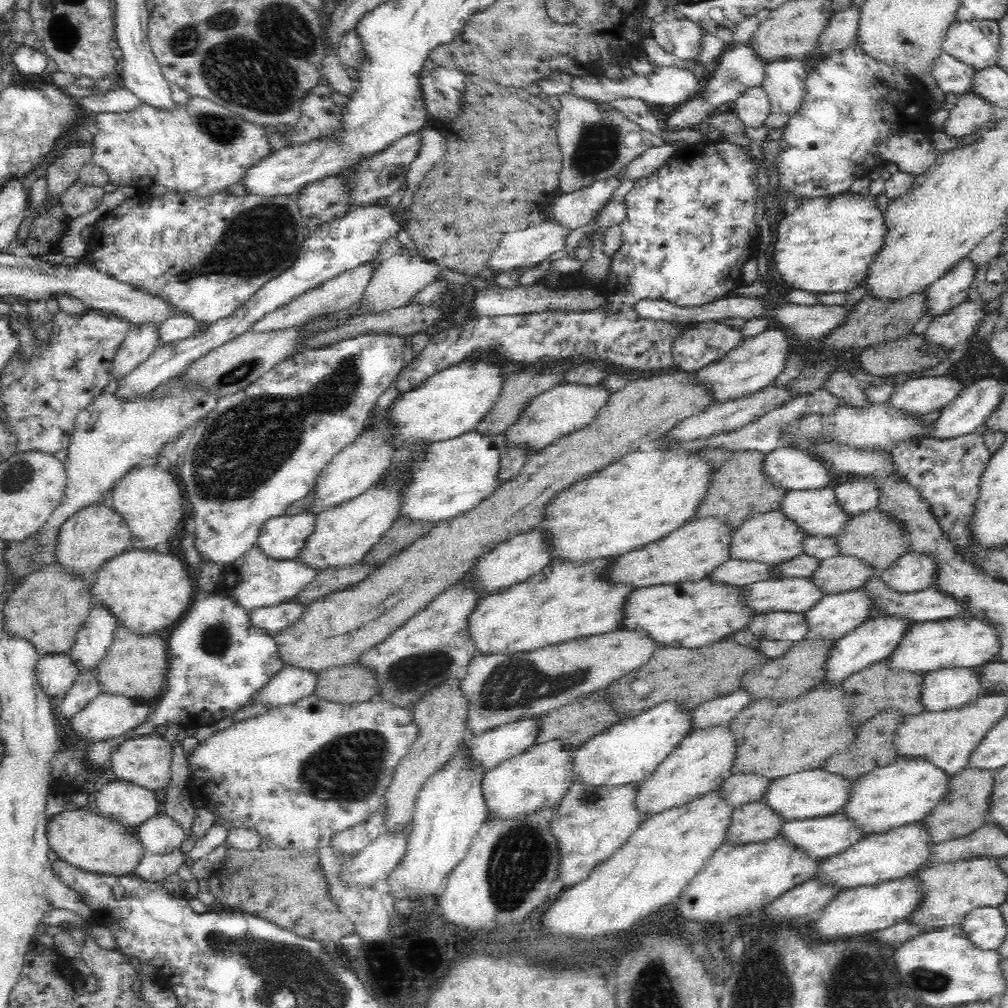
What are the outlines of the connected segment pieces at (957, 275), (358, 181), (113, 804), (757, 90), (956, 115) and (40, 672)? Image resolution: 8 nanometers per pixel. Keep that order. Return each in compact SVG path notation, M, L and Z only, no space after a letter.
M970 256L957 260L924 290L928 301L927 314L941 315L959 302L964 302L976 276L977 268Z
M416 131L396 140L385 150L357 162L345 173L345 188L347 188L345 204L348 204L348 209L367 207L372 200L396 194L402 182L406 180L405 174L410 164L418 158L420 150L422 150L422 132Z
M113 780L94 792L99 813L129 829L135 829L158 812L156 791L138 783Z
M762 86L748 88L730 107L748 128L760 128L771 116L769 95Z
M969 91L959 95L956 106L949 111L950 117L942 128L945 134L958 138L972 135L978 128L986 125L996 108L980 93Z
M69 652L44 653L36 664L36 675L48 697L62 699L72 688L79 670Z

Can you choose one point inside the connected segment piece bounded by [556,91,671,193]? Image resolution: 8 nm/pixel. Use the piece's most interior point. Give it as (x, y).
(596, 142)

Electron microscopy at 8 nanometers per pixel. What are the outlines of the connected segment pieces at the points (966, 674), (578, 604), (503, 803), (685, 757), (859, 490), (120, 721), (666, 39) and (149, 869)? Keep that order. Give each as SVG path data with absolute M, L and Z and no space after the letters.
M948 667L924 674L924 710L943 711L964 706L980 697L983 684L974 667Z
M553 558L549 566L530 576L526 582L512 584L496 594L482 597L474 613L469 619L470 635L474 645L478 647L478 654L514 654L534 650L536 647L550 646L559 642L566 642L581 636L604 634L623 628L627 618L626 600L637 588L627 582L613 582L609 578L612 564L619 560L614 558L596 558L584 564L577 564L572 560Z
M550 739L533 744L520 754L493 766L484 774L482 784L484 797L488 801L488 817L498 813L500 817L511 819L526 811L558 806L576 778L576 749L570 739Z
M730 724L700 727L694 729L678 746L665 758L662 764L654 770L654 774L648 780L642 782L638 798L636 798L636 805L642 811L648 811L648 814L659 813L669 808L680 806L682 803L690 802L692 799L706 794L708 791L720 789L722 782L728 780L734 768L734 760L738 756L738 741L736 735L732 731Z
M852 475L838 482L834 487L838 504L855 517L862 511L878 507L882 489L872 475Z
M107 692L106 694L101 693L88 702L84 710L77 712L69 721L74 734L95 743L140 726L150 713L150 706L146 702Z
M664 11L651 21L651 34L654 42L671 52L680 60L696 58L700 50L702 28L690 19L678 19L675 13Z
M180 848L166 854L146 852L140 864L136 866L135 873L148 881L161 881L186 866L186 862L188 854Z

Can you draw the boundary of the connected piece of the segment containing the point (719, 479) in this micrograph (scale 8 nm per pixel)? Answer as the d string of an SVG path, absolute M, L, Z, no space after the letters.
M756 450L740 451L728 456L714 474L714 486L710 488L708 496L702 500L694 516L718 515L736 528L756 513L780 509L780 502L784 500L788 490L784 487L776 487L776 483L764 471L764 460L766 460L766 453Z

